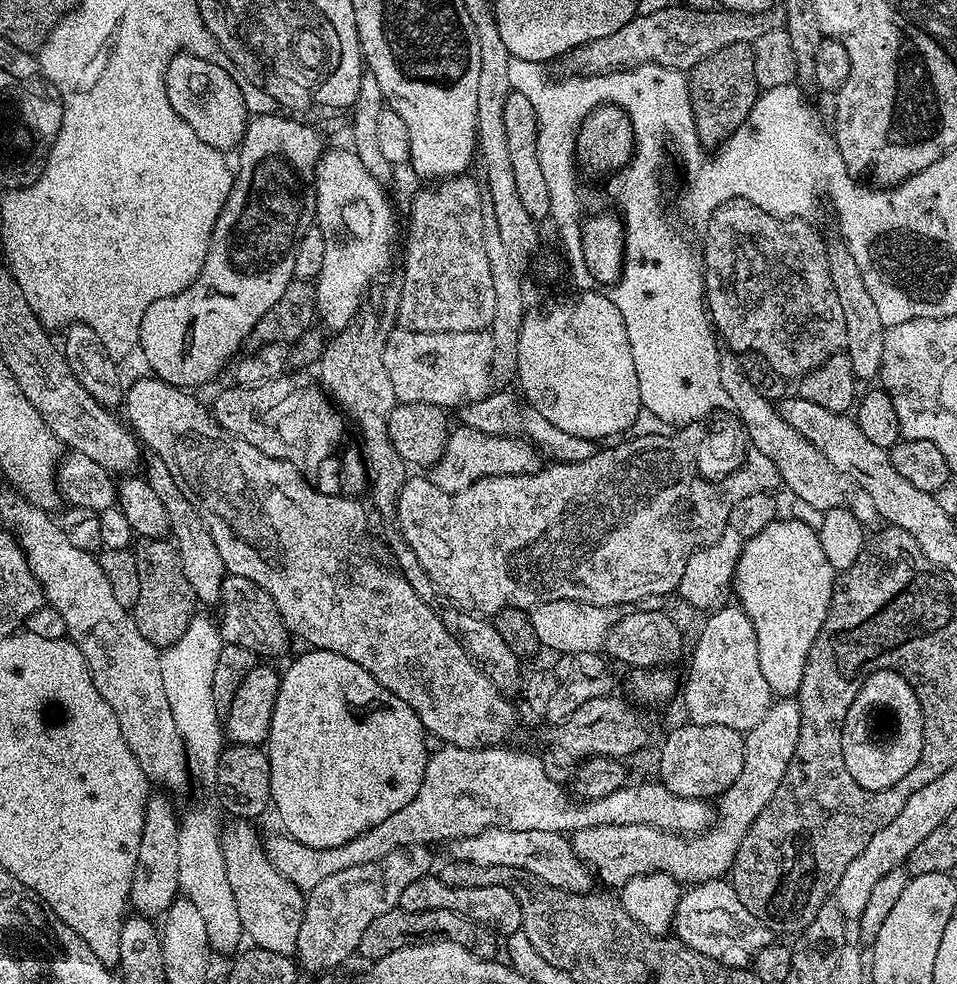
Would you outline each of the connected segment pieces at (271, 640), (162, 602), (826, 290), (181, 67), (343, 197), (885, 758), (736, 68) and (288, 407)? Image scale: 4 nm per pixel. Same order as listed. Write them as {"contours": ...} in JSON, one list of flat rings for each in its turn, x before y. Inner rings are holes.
{"contours":[[[225,575,218,601,219,608,218,629,224,644,246,646,246,650,255,652,260,658,280,656,287,650,288,640,290,641,288,627,278,614,270,596,257,584,250,582,250,578]],[[137,539,134,544,136,561,138,562,138,602,130,609,132,617,136,619,138,630,146,642,150,642,157,650,169,648,190,626,194,613,198,608,198,601,190,582,186,582,186,574,182,570,180,556,176,553,175,543,167,539,145,540]],[[731,200,712,209,707,220,708,229,704,232,704,256,702,252,704,302,715,331,725,345,728,343,733,348,729,348,733,353,757,352,762,354,768,360,768,365,779,376,783,376,785,381,796,382,810,370,822,366,822,362,826,362,826,358,845,351,846,318,842,318,842,305,838,303,838,290,834,290,834,278,830,270,830,262,828,261,828,244,808,225,809,221,807,219,771,216,768,212,764,212,748,200]],[[177,52,164,71,166,98,181,118,206,142,206,146,221,150,239,149,244,131,248,128,250,109,242,98,240,80,228,73,229,69,212,60,191,56,188,52]],[[329,147,316,163,316,218,326,242,326,258,322,258,322,270,316,277,316,311,319,319,332,334,338,334,359,312,366,293,381,279,380,275,392,260,392,247,396,244,396,216,392,204,384,193,385,185,362,166,358,154,344,148]],[[889,668,870,674,847,711,846,722,843,723,842,760,850,773,850,778,864,790,877,792,889,789,910,774,910,770,914,770,921,757,923,745,924,719,921,703,918,702,916,691,910,686,907,678],[882,708,894,716,896,724,892,738,883,745,870,740,870,722,874,710]],[[752,45,725,46,723,50,710,54,710,58,698,62,698,66,694,66,687,77,692,113,696,119,696,133,705,149,715,150,740,131,742,122,746,122,762,91,754,78]],[[285,374,277,380,253,388,231,386,225,392,218,393,216,401,211,401,212,417,228,435,250,442,250,446,262,450,262,454,270,454,270,458,290,461,316,491,327,496,359,497,359,492,363,488,365,491,370,481,359,451,339,452,340,439,344,436,344,424,346,425,345,417,315,379,312,381,304,376,290,376]]]}

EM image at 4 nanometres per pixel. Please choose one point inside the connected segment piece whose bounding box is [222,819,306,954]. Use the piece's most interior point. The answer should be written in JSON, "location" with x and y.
{"location":[270,908]}

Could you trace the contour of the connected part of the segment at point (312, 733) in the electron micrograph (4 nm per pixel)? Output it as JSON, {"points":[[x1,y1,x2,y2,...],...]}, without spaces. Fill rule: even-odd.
{"points":[[321,648,304,651,308,652,302,653,288,669,280,672,278,698,274,702,274,714,270,718,270,730,266,741,266,751,270,762,270,794,272,795,270,804,274,812,276,808,281,822,284,823,283,831,293,840,315,848,342,846,358,838,358,834,378,826,378,822,386,822,390,814,402,810,402,806,406,806,406,802,410,802,410,798,418,794,418,786,422,786,422,778,426,774,430,753,424,741,426,733,418,714,414,714,414,710,410,710,410,706,406,706,402,698,390,694,390,690,386,690,386,686,378,683,369,672,362,670,358,662,350,662,350,658,342,658,342,654,334,654,330,650]]}

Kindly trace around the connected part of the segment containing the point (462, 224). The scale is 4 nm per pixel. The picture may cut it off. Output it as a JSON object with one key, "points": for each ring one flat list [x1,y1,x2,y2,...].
{"points":[[472,174,441,180,421,187,424,216,407,213,408,253,404,256,404,284,399,285,400,304,396,307,399,327,419,332,482,332,495,314,494,283,482,236,482,188]]}

